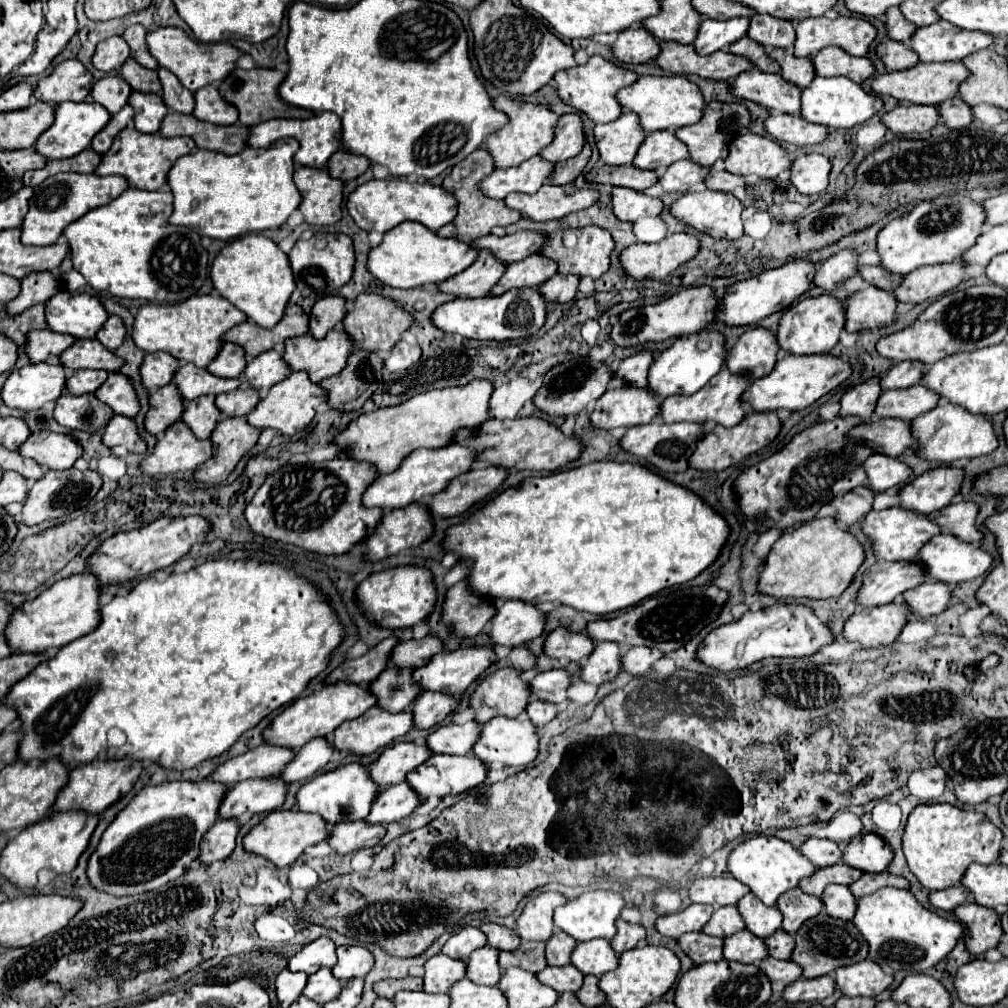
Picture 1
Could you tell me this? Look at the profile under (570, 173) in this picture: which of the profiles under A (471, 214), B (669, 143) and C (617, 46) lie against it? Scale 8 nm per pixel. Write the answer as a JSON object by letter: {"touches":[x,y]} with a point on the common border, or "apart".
{"A":"apart","B":"apart","C":"apart"}

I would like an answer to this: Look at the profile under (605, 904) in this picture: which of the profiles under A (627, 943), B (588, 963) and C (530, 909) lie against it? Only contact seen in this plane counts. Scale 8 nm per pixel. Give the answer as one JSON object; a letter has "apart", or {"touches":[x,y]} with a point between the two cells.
{"A":{"touches":[615,929]},"B":{"touches":[594,939]},"C":{"touches":[553,913]}}

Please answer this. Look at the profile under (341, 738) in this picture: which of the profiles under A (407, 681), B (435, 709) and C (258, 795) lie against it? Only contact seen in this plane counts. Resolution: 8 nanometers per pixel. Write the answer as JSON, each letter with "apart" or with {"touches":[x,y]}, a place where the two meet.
{"A":{"touches":[390,711]},"B":{"touches":[412,717]},"C":"apart"}

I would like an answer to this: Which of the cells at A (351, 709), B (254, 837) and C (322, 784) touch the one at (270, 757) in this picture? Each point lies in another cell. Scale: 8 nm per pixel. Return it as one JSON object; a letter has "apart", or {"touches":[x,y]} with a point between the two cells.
{"A":{"touches":[279,745]},"B":"apart","C":"apart"}

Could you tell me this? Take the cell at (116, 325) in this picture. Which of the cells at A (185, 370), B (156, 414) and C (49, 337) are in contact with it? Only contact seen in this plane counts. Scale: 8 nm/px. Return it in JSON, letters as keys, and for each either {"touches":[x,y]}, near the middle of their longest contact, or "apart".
{"A":"apart","B":"apart","C":"apart"}

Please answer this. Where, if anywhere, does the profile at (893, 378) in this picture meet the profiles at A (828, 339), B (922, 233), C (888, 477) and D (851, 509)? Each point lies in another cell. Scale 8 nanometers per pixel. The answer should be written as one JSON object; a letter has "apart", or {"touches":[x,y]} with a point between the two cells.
{"A":"apart","B":"apart","C":"apart","D":"apart"}

